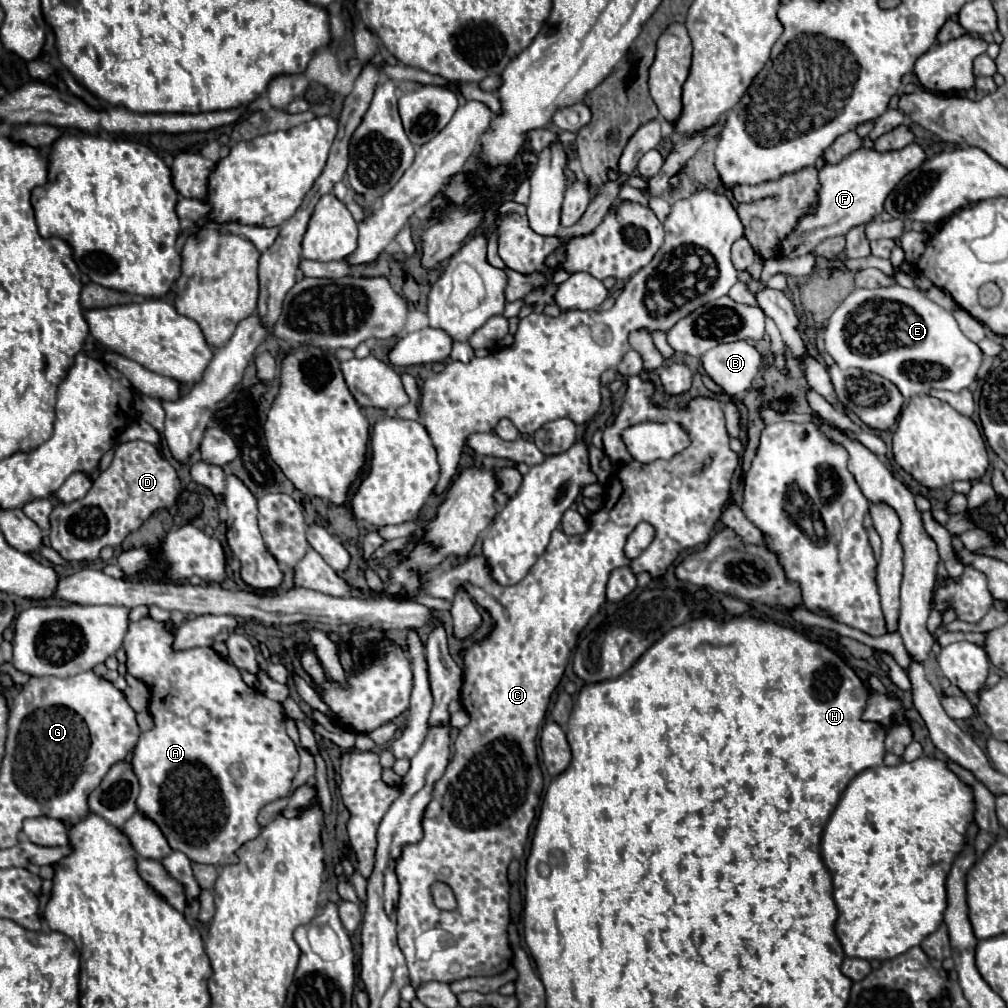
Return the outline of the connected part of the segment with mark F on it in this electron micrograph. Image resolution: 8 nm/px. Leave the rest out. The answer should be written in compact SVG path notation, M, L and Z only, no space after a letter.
M910 143L898 151L876 151L860 147L852 151L842 163L826 165L820 171L820 191L818 191L818 211L816 215L806 215L798 221L798 227L782 241L782 255L792 259L816 249L828 237L846 235L850 227L870 223L884 211L884 201L888 193L898 185L898 181L920 167L926 153L920 145Z

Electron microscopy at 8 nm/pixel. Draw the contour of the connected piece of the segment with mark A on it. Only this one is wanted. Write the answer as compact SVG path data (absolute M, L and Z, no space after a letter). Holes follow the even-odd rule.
M150 615L130 623L124 637L124 651L128 657L126 669L132 677L150 687L148 711L154 719L154 727L140 733L132 753L132 771L140 783L136 807L160 827L174 851L182 851L192 863L224 867L238 863L236 849L260 835L260 809L290 793L300 757L294 741L286 735L286 717L278 701L272 701L258 689L248 687L240 669L226 663L212 647L174 651L172 641L172 627L154 621ZM196 707L210 713L210 721L204 727L188 725L188 717Z

